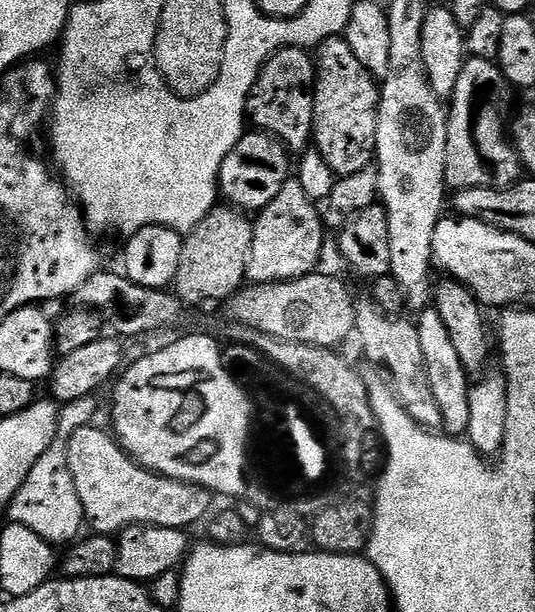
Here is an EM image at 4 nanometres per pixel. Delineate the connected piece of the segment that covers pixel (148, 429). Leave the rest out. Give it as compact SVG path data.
M203 333L183 337L132 365L130 362L122 370L121 376L114 382L115 394L111 397L111 421L115 424L113 433L119 445L145 469L169 479L200 484L220 498L231 499L235 493L244 490L240 466L243 465L243 440L248 415L243 397L248 390L239 393L239 389L231 384L220 369L212 337Z

